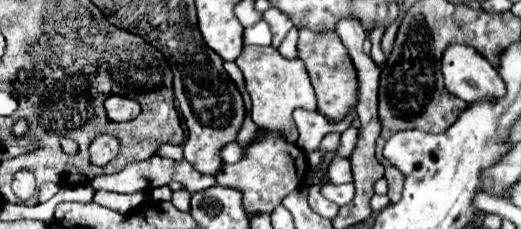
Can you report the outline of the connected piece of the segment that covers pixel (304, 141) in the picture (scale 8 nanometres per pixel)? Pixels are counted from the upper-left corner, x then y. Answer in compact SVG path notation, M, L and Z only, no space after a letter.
M295 109L295 111L293 111L293 121L295 121L297 131L299 131L297 145L299 145L305 153L319 149L319 143L321 143L321 139L323 139L327 133L343 133L349 128L351 121L353 121L353 115L355 115L355 111L351 111L347 117L344 117L343 122L333 124L327 123L327 119L321 117L317 111Z

